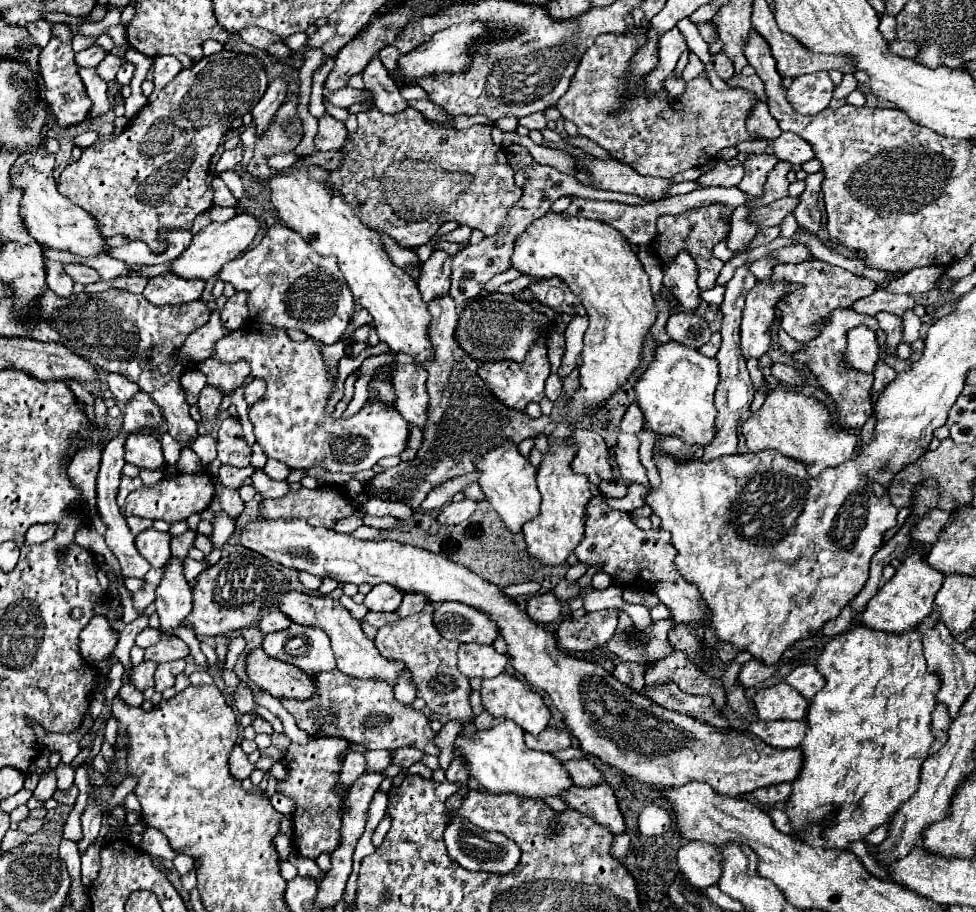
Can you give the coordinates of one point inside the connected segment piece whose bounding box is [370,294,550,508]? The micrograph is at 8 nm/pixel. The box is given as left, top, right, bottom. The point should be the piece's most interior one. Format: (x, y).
(465, 421)

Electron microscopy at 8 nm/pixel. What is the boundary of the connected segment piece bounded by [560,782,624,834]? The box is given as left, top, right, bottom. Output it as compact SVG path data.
M596 784L590 788L570 786L560 794L560 800L568 804L568 808L590 816L594 822L608 828L612 834L624 832L624 818L618 810L616 796L608 784Z

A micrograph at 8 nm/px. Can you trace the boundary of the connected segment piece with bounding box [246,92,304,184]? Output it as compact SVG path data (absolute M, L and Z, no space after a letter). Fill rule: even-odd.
M298 92L290 96L274 114L270 126L256 138L254 156L248 162L246 170L258 180L268 182L272 170L268 166L268 158L282 152L292 152L302 140L302 120L296 116L298 106Z

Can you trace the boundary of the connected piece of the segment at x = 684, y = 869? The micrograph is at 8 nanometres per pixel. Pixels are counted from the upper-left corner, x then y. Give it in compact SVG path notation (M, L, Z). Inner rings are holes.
M686 844L676 856L680 872L700 890L718 884L722 876L722 856L710 844Z

